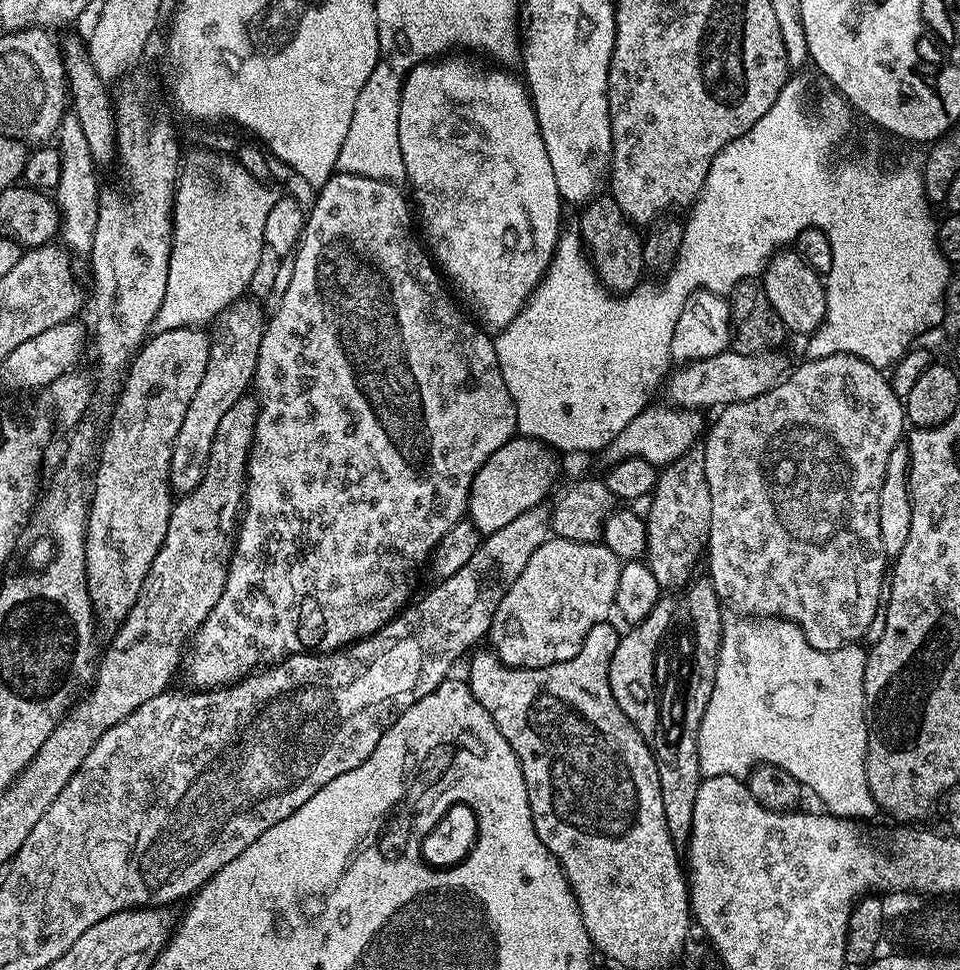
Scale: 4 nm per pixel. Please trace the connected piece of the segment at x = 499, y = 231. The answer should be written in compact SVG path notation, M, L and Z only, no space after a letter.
M448 54L439 62L421 62L408 71L403 84L400 85L400 105L398 106L396 129L402 150L406 184L412 187L411 195L418 209L419 223L420 220L424 223L425 237L423 236L423 239L430 249L431 259L438 265L447 283L453 289L456 287L460 291L459 299L465 305L468 303L472 307L471 315L485 329L499 330L510 326L510 322L514 322L514 318L524 308L525 302L532 297L532 291L538 287L550 266L552 256L556 252L556 243L560 241L562 235L562 227L560 228L562 201L558 182L554 182L554 169L550 167L550 158L546 154L546 142L542 142L542 130L538 130L538 118L532 105L532 97L528 95L523 79L519 75L511 76L503 67L487 68L486 65L479 64L476 60L467 60L464 56L467 55Z

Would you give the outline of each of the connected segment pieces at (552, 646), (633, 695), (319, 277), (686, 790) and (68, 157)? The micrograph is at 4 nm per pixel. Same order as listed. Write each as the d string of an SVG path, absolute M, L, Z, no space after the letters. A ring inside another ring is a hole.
M549 538L530 554L530 562L506 590L492 615L492 628L487 639L506 666L511 668L545 668L572 660L582 650L584 640L596 624L603 624L613 615L618 594L621 560L603 542L583 544L573 540Z
M696 578L685 584L682 591L676 590L671 594L661 595L659 602L654 606L654 610L650 610L647 618L635 626L629 627L627 629L629 632L625 631L621 635L618 650L614 650L614 658L610 658L610 674L608 675L610 690L622 710L622 714L626 714L628 721L640 731L641 736L650 734L650 730L652 730L650 722L656 722L656 716L652 716L654 708L648 708L648 702L646 702L646 694L650 688L650 660L652 660L654 636L656 636L654 632L660 628L666 628L670 624L670 620L686 618L686 614L692 608L694 608L694 614L698 614L696 620L704 622L704 632L706 632L708 624L716 624L717 615L718 624L725 622L726 616L722 611L722 601L717 596L711 580Z
M337 171L318 189L315 193L316 201L313 202L312 208L310 204L307 209L304 233L300 235L300 243L297 244L296 251L290 260L290 284L287 286L286 294L283 295L281 306L277 308L276 312L271 313L270 319L267 321L262 346L258 350L254 395L260 409L256 419L256 437L252 440L252 453L248 456L248 482L244 486L242 515L234 537L232 560L228 563L226 586L222 590L222 598L218 598L214 610L210 610L206 622L202 622L200 629L192 633L192 639L182 657L182 672L188 675L188 680L192 683L189 685L193 689L226 688L229 684L235 684L237 680L244 679L245 676L251 676L253 671L261 666L271 666L289 656L335 652L355 644L357 640L364 640L367 636L374 635L382 625L389 624L399 612L404 611L409 603L410 597L408 595L412 592L412 575L415 574L416 567L419 564L427 565L442 537L459 520L465 519L468 510L468 495L470 494L470 486L474 482L474 474L478 474L478 470L484 465L486 458L490 458L490 454L494 454L494 450L498 450L507 440L511 440L517 435L516 407L510 398L510 390L506 390L506 382L502 378L502 370L498 366L498 354L493 337L479 323L473 322L467 315L464 317L460 313L461 305L455 299L452 301L448 297L449 289L442 283L442 276L437 265L430 259L425 245L421 243L418 236L418 241L416 241L416 236L412 233L411 224L412 220L414 224L414 212L410 207L409 197L407 195L404 197L400 193L400 187L399 183L390 180L375 180L358 174L346 174Z
M712 660L702 662L702 676L700 682L704 684L690 684L690 734L682 740L682 750L662 750L656 748L652 755L656 757L658 778L662 786L662 810L666 810L666 822L670 830L670 838L678 846L687 845L692 837L692 823L694 822L694 800L698 798L698 786L702 779L698 766L698 726L706 714L706 706L710 702L710 694L716 685L716 663Z
M75 114L65 115L64 121L60 124L59 140L60 177L54 189L54 199L60 208L58 236L63 247L67 248L69 253L75 254L77 257L79 257L78 255L87 257L91 253L94 242L94 226L98 226L98 210L102 191L102 185L96 181L98 165L90 154L86 134L82 134L82 122L78 122Z

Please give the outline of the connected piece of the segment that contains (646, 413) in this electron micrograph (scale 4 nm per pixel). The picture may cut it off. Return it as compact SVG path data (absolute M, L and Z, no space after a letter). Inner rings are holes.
M663 406L664 408L645 407L635 418L604 447L602 459L605 465L611 466L622 462L626 458L642 458L646 462L663 466L673 464L687 452L697 447L698 441L705 435L705 413L691 408ZM697 439L697 440L696 440Z

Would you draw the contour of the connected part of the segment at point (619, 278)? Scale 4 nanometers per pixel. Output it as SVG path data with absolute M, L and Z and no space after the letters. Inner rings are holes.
M600 194L583 209L578 234L592 261L596 275L605 288L613 294L627 294L641 283L640 275L646 272L644 241L637 225L626 218L611 195Z

